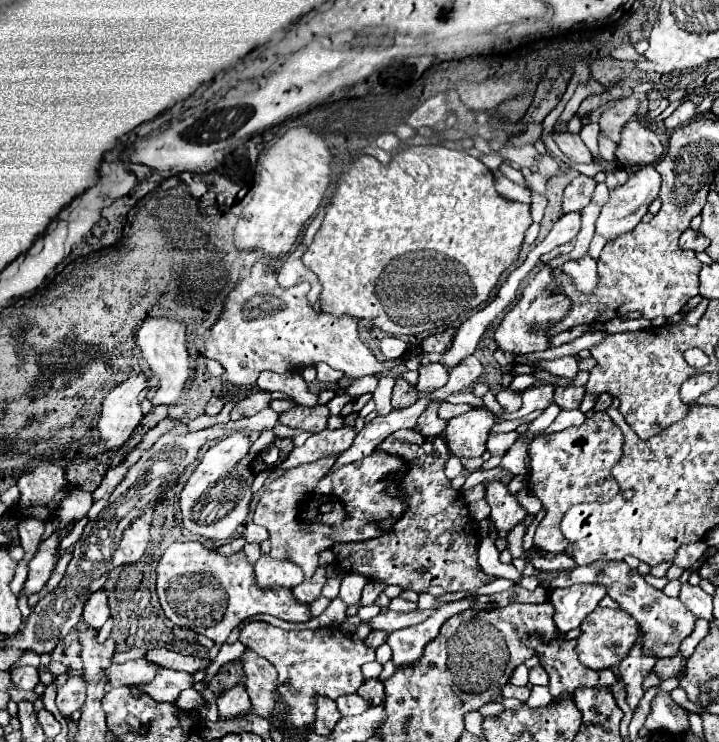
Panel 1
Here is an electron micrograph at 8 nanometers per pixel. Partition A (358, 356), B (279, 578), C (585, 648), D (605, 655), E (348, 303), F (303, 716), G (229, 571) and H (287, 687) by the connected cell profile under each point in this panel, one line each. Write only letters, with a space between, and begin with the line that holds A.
A
B
C D
E
F H
G

